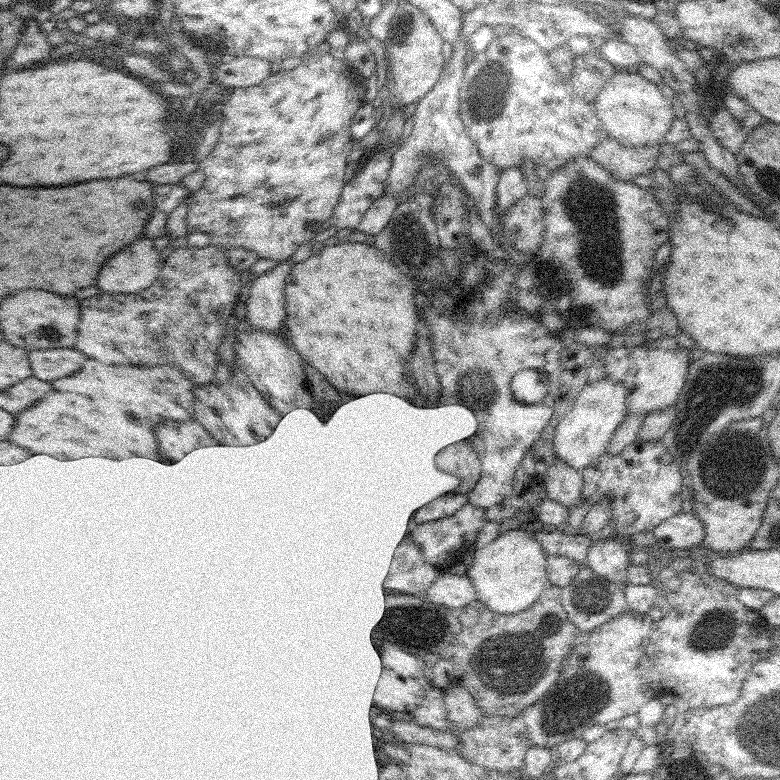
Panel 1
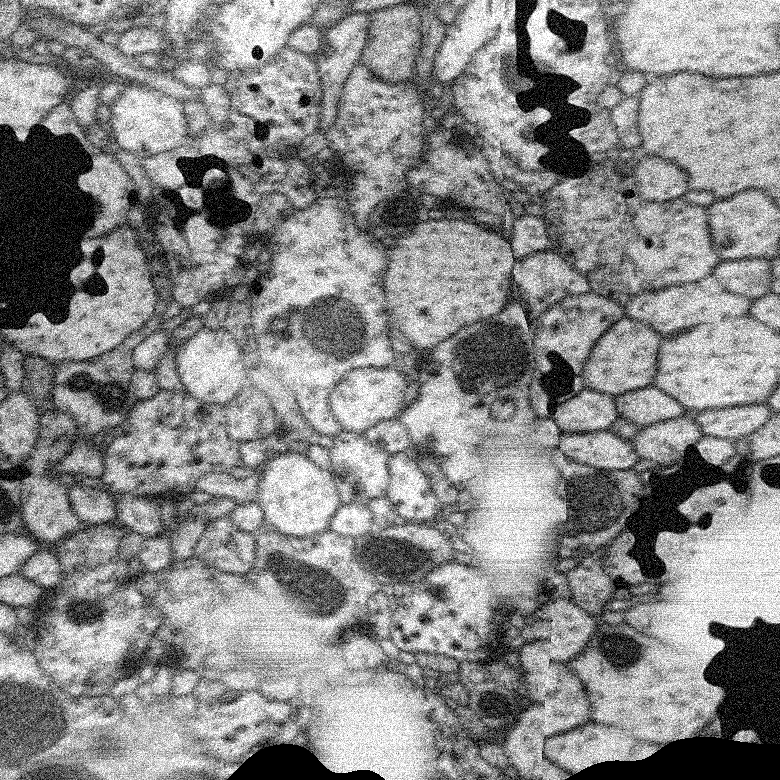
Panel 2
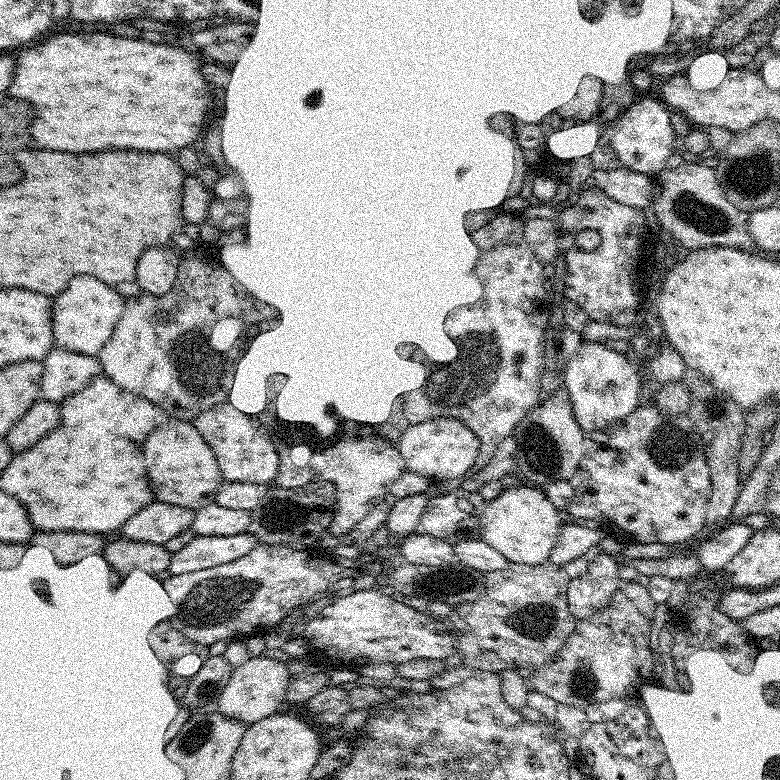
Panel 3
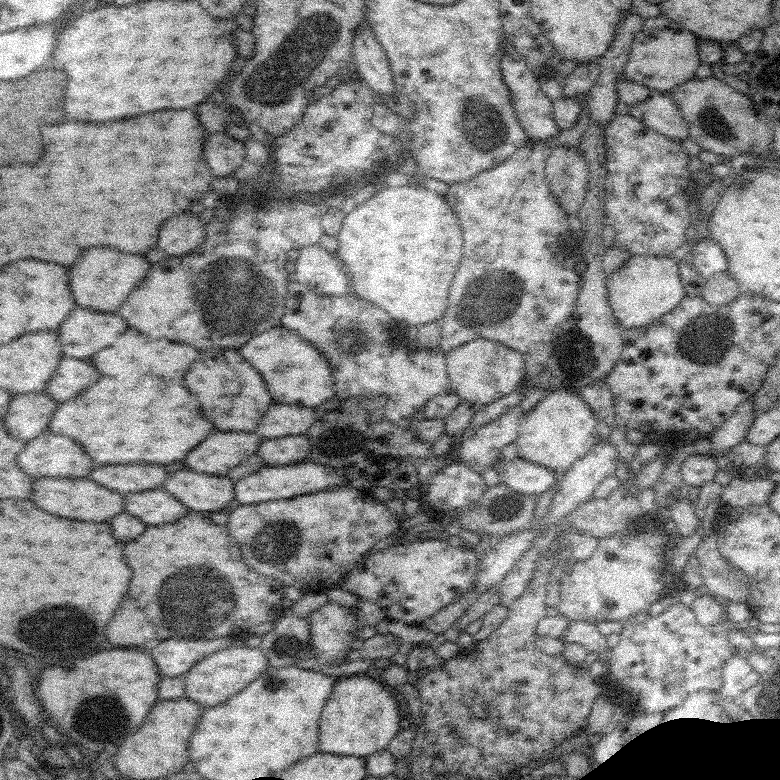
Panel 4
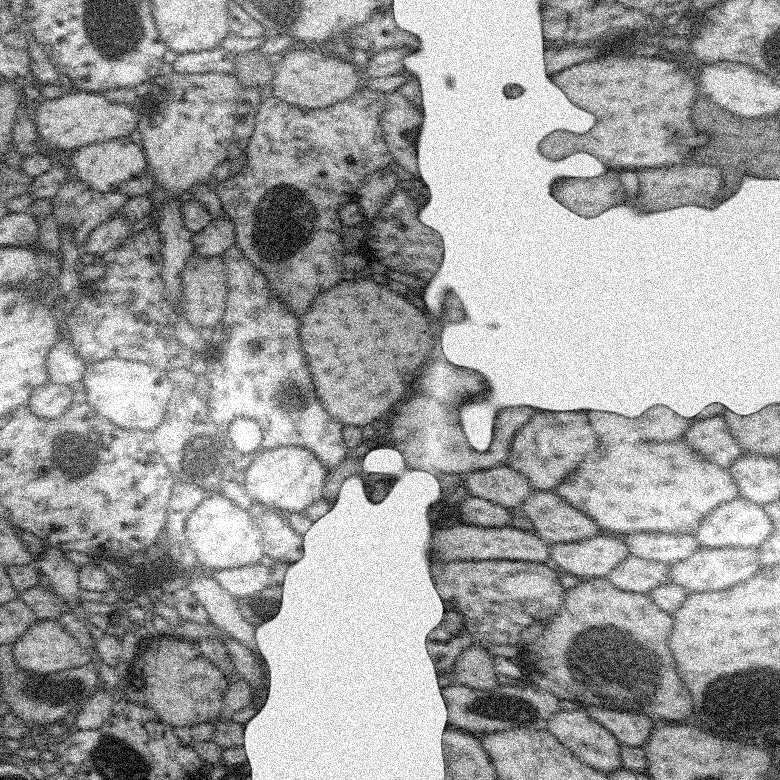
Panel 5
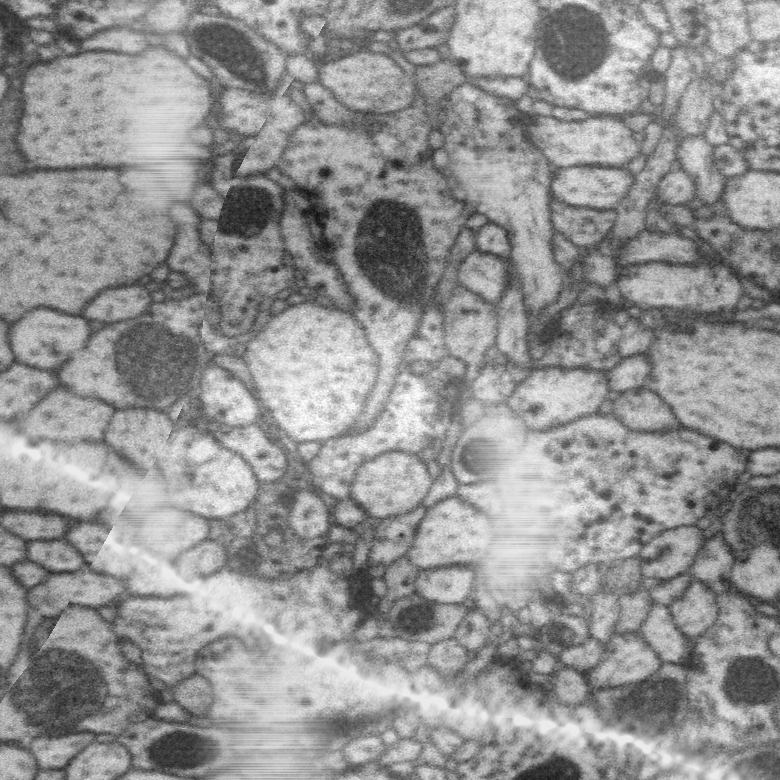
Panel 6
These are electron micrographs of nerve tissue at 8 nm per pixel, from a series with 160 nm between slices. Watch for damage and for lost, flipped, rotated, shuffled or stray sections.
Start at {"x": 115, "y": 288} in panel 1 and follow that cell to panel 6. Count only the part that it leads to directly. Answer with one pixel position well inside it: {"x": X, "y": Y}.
{"x": 119, "y": 305}

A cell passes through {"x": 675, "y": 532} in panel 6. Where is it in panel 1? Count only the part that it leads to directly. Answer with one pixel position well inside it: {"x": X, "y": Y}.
{"x": 684, "y": 532}

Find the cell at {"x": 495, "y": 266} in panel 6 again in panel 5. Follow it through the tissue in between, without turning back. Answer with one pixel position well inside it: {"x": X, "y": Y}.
{"x": 213, "y": 241}

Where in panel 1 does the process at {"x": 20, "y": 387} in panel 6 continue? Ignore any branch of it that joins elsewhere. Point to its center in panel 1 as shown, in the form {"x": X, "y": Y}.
{"x": 48, "y": 364}

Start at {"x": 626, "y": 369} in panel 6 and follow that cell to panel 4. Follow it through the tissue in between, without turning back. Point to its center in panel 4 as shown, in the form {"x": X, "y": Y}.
{"x": 708, "y": 259}

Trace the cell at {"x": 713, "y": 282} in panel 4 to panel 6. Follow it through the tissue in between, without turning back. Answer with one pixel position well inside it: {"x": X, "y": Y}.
{"x": 642, "y": 412}

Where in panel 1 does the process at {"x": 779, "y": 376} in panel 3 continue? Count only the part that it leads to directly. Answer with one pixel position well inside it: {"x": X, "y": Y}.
{"x": 743, "y": 279}

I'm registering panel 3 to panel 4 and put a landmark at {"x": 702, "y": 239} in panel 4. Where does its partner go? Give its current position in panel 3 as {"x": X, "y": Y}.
{"x": 666, "y": 328}

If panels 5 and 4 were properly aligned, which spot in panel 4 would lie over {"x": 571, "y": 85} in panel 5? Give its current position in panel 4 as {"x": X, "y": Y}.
{"x": 192, "y": 13}

